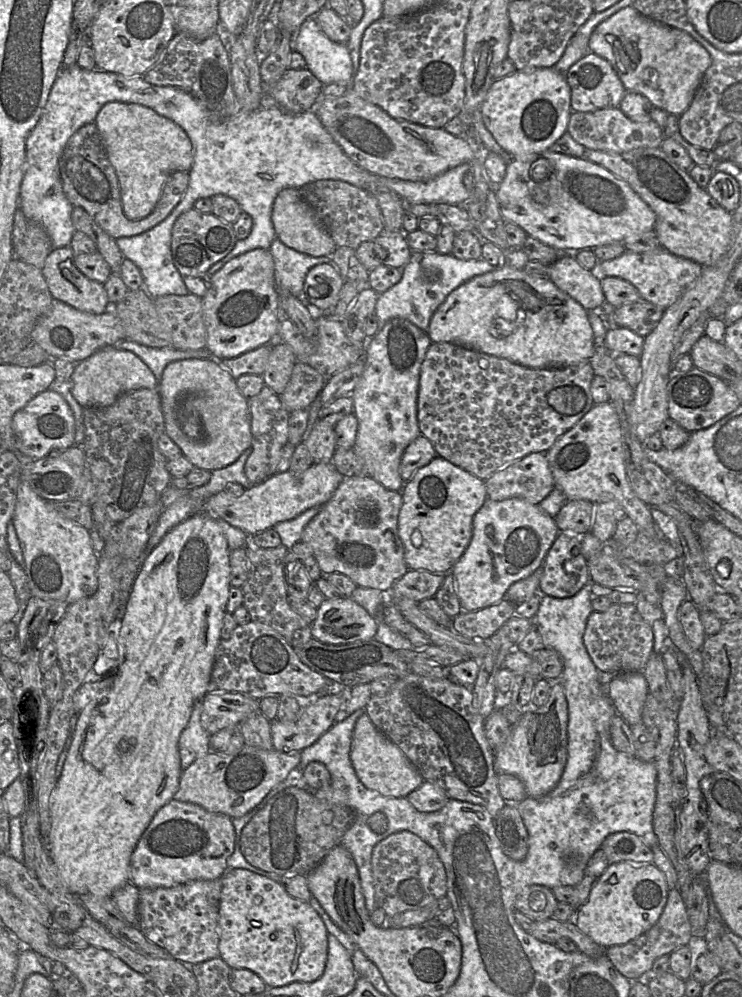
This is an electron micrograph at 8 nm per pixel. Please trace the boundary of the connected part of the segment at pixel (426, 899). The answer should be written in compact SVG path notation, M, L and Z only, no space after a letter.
M408 831L393 833L374 846L371 871L377 906L384 910L387 917L425 907L446 895L446 871L437 852L428 843Z

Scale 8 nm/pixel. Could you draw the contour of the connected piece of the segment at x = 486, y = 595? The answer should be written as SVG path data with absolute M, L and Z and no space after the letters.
M520 498L502 501L487 499L473 518L473 534L469 546L450 573L455 579L456 594L462 611L472 612L503 600L510 586L531 576L541 565L560 530L553 517L539 505Z

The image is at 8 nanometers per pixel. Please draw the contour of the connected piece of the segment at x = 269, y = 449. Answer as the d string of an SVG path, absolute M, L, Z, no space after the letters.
M267 385L260 393L248 400L251 417L252 452L247 458L244 472L252 484L258 484L277 473L283 447L288 442L289 413L280 398Z

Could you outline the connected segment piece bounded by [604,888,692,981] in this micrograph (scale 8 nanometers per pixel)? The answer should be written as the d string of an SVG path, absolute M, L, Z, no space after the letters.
M677 888L669 889L667 901L657 922L645 933L622 944L612 945L605 949L606 956L615 968L630 981L636 981L643 973L648 972L653 962L662 955L670 955L691 940L691 925L683 899Z

